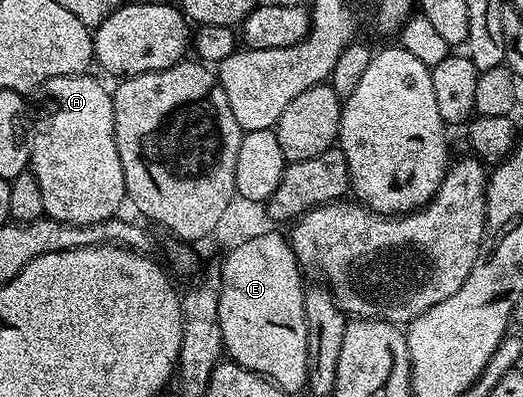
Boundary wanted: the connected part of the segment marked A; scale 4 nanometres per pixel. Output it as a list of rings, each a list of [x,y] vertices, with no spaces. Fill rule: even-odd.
[[[90,74],[66,75],[65,77],[53,77],[45,81],[43,86],[37,92],[39,100],[33,103],[33,127],[34,134],[31,137],[31,162],[29,169],[37,177],[37,185],[41,185],[41,201],[45,201],[44,216],[57,221],[65,221],[74,227],[84,227],[100,223],[106,219],[114,219],[120,214],[119,206],[125,203],[127,199],[127,190],[125,189],[125,173],[121,169],[121,157],[117,153],[117,141],[115,140],[115,118],[113,117],[113,105],[115,100],[110,90],[106,91],[95,79],[90,79]]]

